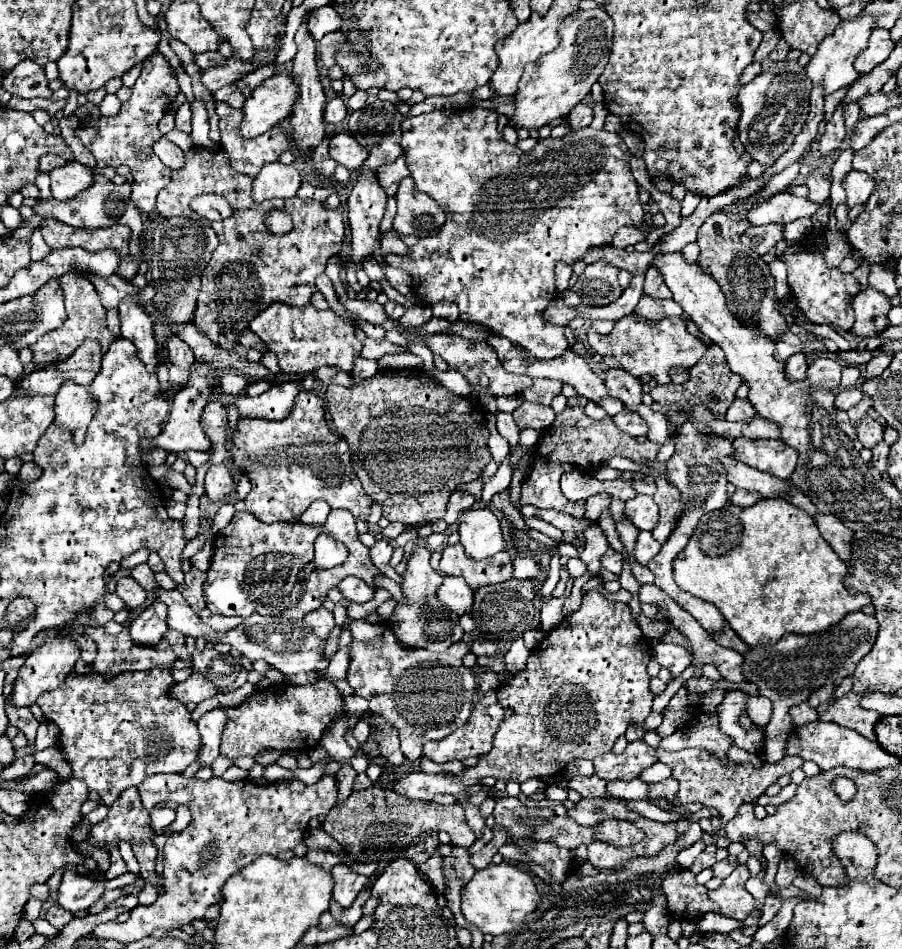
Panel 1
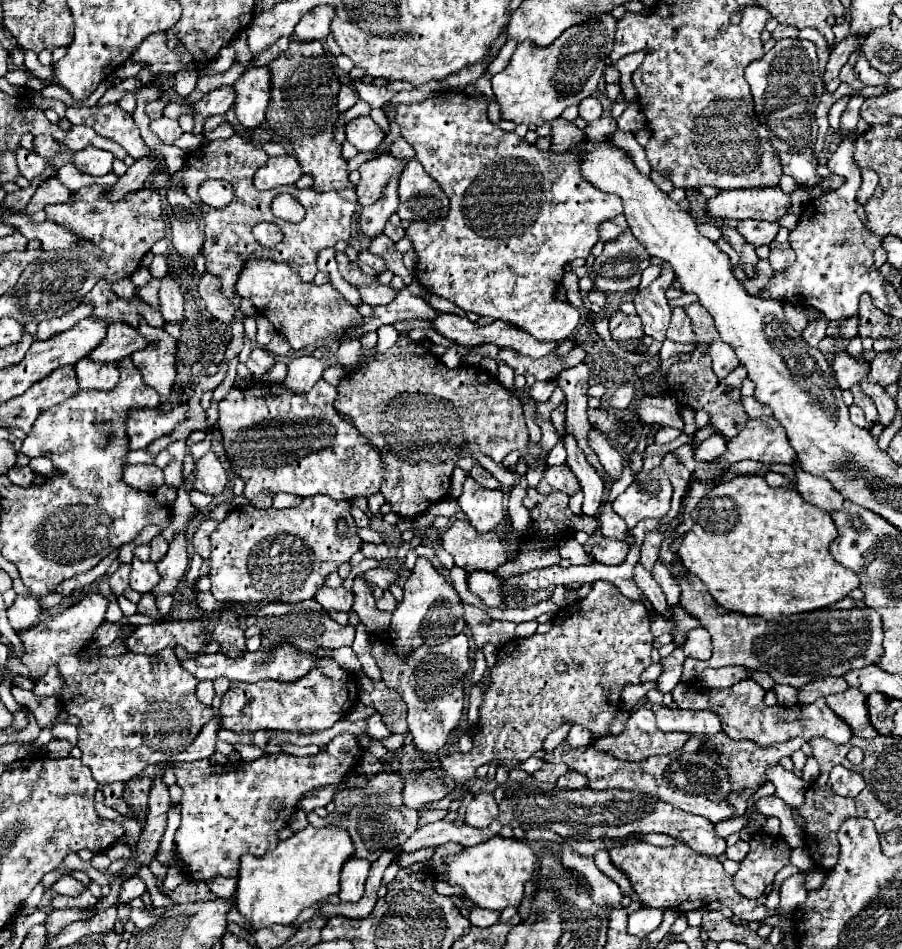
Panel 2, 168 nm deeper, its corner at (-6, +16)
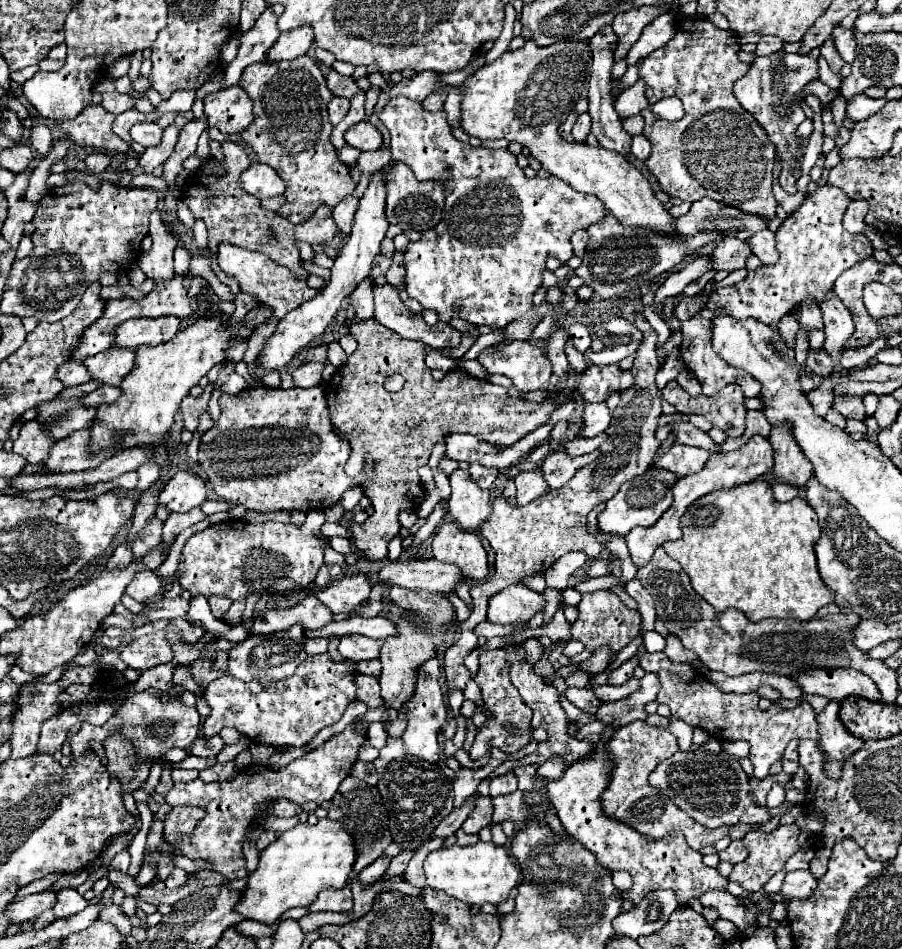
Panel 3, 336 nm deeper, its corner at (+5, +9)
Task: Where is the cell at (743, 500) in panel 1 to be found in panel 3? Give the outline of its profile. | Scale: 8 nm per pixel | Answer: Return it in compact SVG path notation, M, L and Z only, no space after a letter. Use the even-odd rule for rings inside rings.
M776 483L774 485L774 497L778 501L790 501L790 499L798 497L798 493L800 493L800 489L790 485L790 483Z

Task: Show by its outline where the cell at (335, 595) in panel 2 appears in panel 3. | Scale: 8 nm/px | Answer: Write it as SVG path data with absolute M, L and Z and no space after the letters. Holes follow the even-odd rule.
M364 573L356 575L344 575L336 581L332 581L326 589L318 591L316 597L332 611L354 611L362 601L366 601L370 595L370 581Z

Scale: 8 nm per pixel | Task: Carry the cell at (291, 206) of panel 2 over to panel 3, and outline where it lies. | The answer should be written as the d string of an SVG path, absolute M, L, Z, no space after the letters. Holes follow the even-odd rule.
M302 55L292 61L254 63L244 69L238 85L254 101L254 121L240 137L254 149L260 161L276 169L286 185L286 207L276 211L280 217L300 225L308 221L320 205L334 207L354 191L356 183L350 177L350 169L338 159L330 143L332 125L328 121L328 103L334 95L326 87L316 59Z

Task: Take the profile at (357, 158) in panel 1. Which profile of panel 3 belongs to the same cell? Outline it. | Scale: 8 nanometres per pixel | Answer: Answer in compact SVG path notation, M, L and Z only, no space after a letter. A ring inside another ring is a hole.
M360 121L352 125L344 137L348 145L360 151L376 151L382 147L382 133L370 121Z

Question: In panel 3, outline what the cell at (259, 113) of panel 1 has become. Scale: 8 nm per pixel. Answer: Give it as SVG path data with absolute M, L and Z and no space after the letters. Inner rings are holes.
M238 85L204 97L204 115L208 127L220 129L224 135L242 133L252 121L252 99Z

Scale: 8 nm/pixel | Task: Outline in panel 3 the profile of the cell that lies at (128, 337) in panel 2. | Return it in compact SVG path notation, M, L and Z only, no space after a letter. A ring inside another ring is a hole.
M174 315L156 319L128 319L116 329L116 347L138 349L142 345L160 345L170 341L180 329L180 319Z

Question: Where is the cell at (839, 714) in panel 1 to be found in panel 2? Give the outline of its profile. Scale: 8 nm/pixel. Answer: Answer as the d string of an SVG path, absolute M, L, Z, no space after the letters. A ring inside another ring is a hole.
M847 688L841 694L827 696L827 704L837 716L841 716L851 726L855 736L875 738L879 734L869 720L867 696L863 696L863 692L859 692L857 688Z

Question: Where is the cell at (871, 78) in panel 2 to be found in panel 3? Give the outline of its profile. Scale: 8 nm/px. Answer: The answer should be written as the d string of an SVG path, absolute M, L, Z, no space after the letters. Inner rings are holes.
M834 25L832 37L834 37L834 45L838 53L842 55L842 59L854 59L854 51L856 51L854 33L850 29L844 29L842 25Z

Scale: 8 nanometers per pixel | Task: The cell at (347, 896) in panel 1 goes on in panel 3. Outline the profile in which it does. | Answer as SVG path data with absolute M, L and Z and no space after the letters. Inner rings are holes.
M350 883L340 891L322 891L318 899L308 907L308 913L314 911L338 911L348 913L353 907L352 889Z

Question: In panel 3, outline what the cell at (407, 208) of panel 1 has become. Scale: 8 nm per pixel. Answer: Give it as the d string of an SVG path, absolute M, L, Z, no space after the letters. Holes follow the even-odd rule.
M394 163L388 177L388 199L386 219L388 223L400 225L404 231L428 231L434 229L442 219L444 209L444 185L436 181L418 181L406 163Z

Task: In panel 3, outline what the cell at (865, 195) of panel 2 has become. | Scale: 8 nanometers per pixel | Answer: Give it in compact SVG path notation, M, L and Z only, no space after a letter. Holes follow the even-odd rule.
M862 199L852 201L844 215L844 229L848 233L862 233L866 229L866 223L864 223L866 211L868 211L868 203L864 203Z

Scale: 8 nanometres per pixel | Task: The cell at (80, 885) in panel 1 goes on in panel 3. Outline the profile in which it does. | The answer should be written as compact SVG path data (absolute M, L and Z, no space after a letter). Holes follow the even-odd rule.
M36 893L28 897L16 897L8 907L6 907L6 917L12 925L22 925L28 921L34 921L40 913L52 909L56 903L56 893Z

